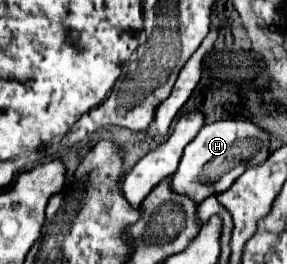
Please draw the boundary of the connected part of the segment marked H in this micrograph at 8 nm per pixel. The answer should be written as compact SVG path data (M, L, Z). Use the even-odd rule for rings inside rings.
M216 121L204 125L186 145L180 167L172 175L170 187L174 193L200 205L206 197L226 191L248 167L262 163L268 157L268 143L268 135L250 121Z

